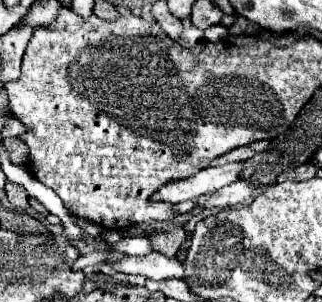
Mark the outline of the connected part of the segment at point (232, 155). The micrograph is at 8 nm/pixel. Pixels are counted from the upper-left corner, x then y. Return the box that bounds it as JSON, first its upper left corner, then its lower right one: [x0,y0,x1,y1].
[212,141,270,165]

